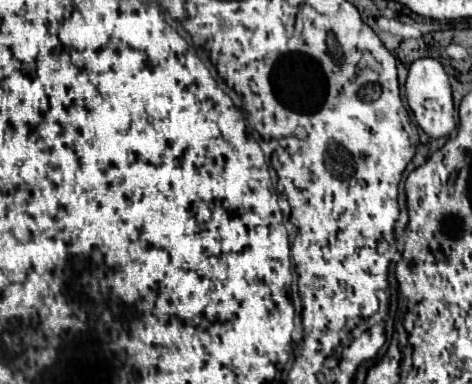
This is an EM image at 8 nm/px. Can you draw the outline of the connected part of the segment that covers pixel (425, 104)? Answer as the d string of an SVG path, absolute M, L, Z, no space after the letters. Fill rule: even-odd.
M419 58L411 64L409 76L405 82L405 96L407 104L419 124L419 128L431 136L431 138L441 138L449 136L455 128L455 116L453 116L453 96L451 96L451 86L447 72L443 70L441 62L435 58Z

